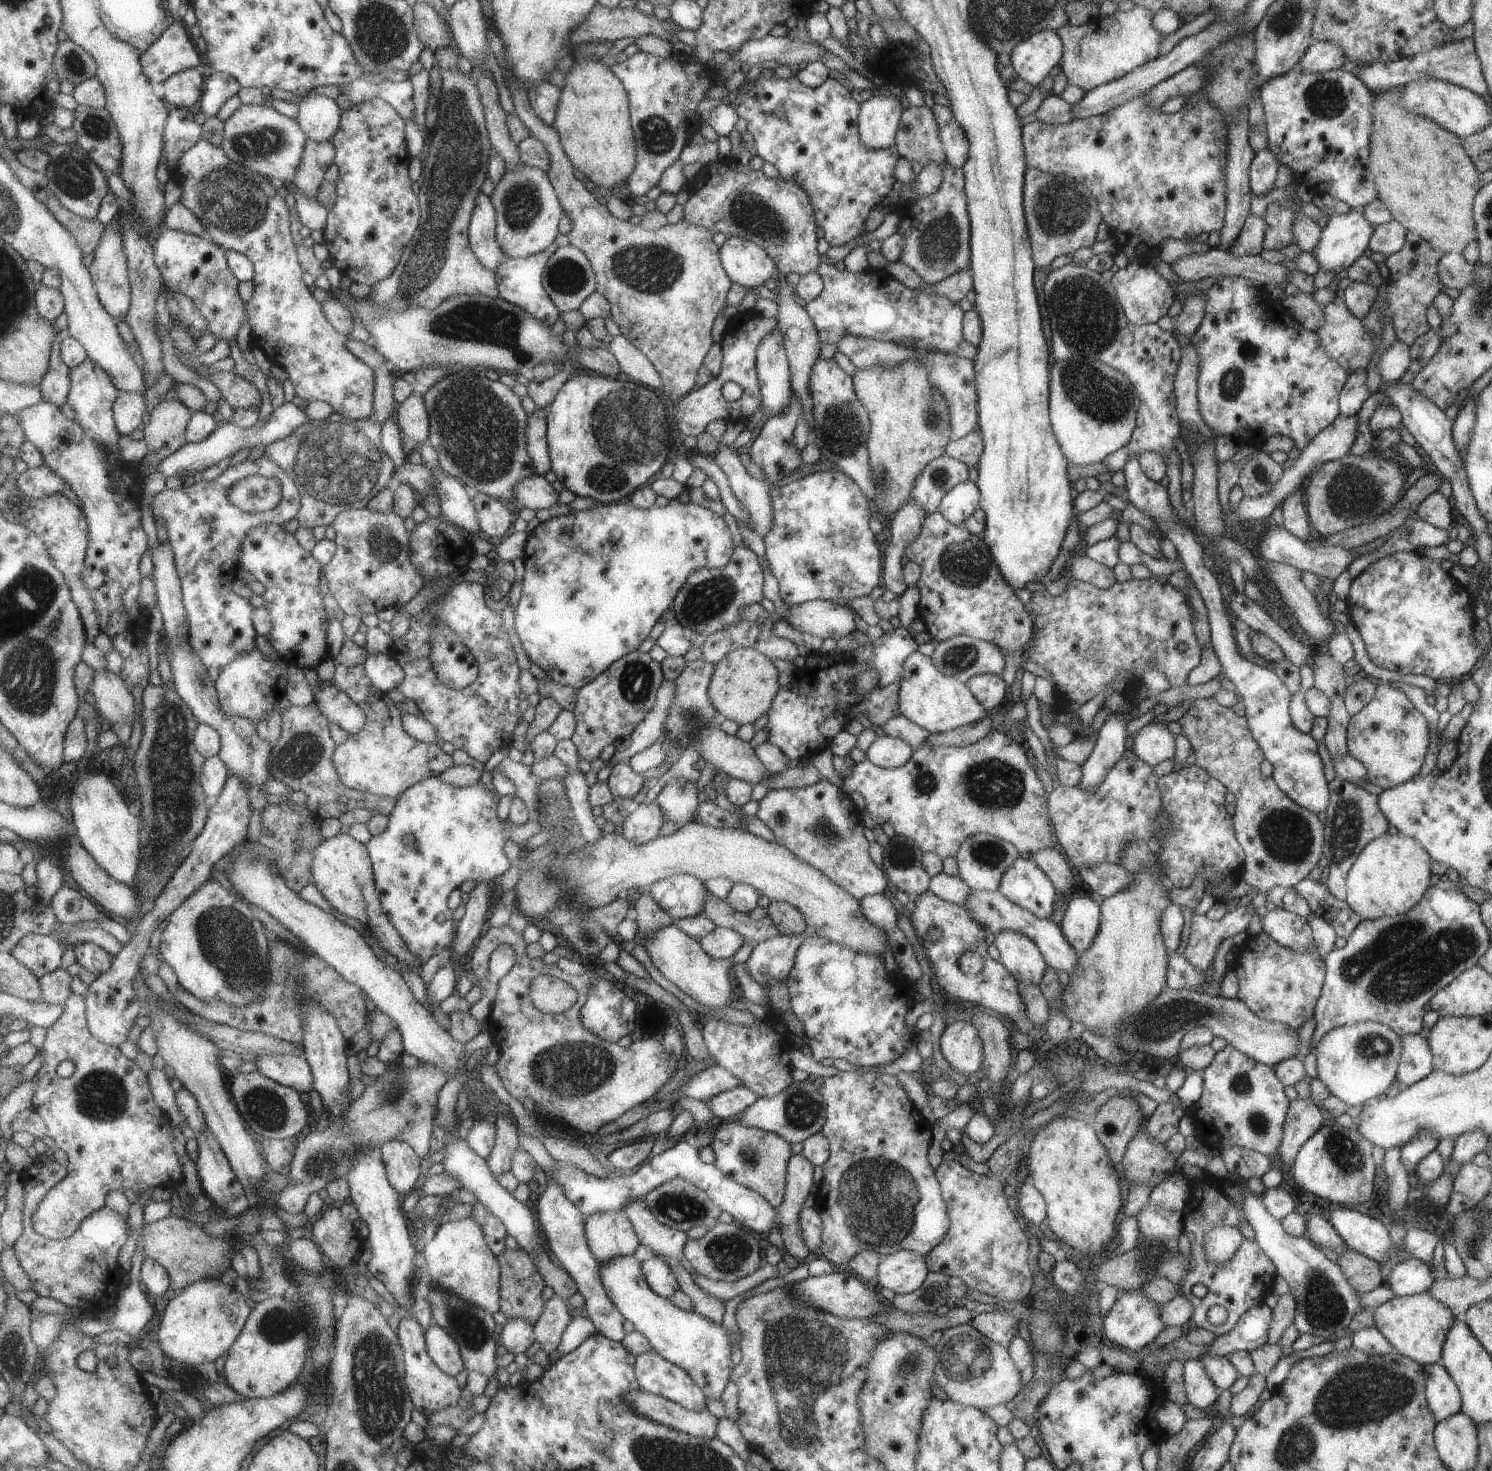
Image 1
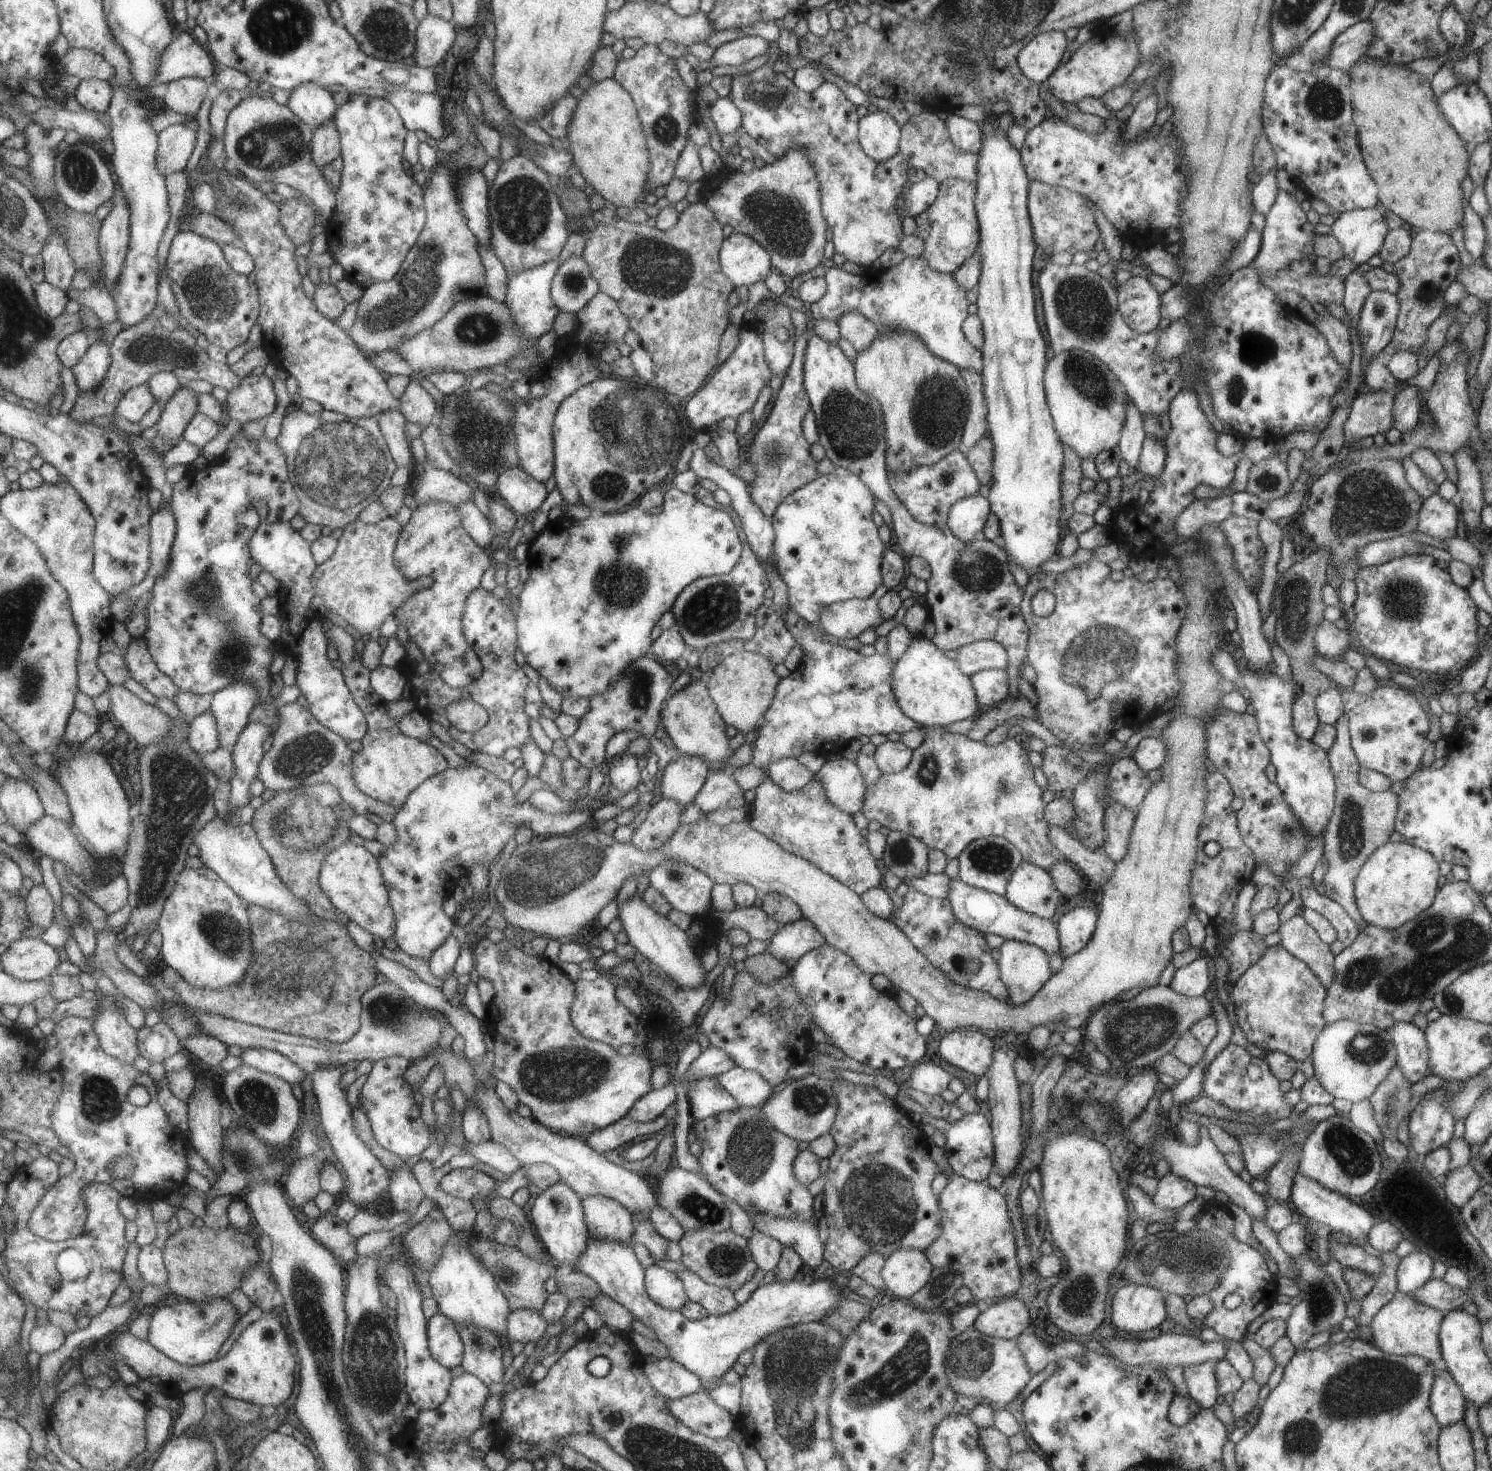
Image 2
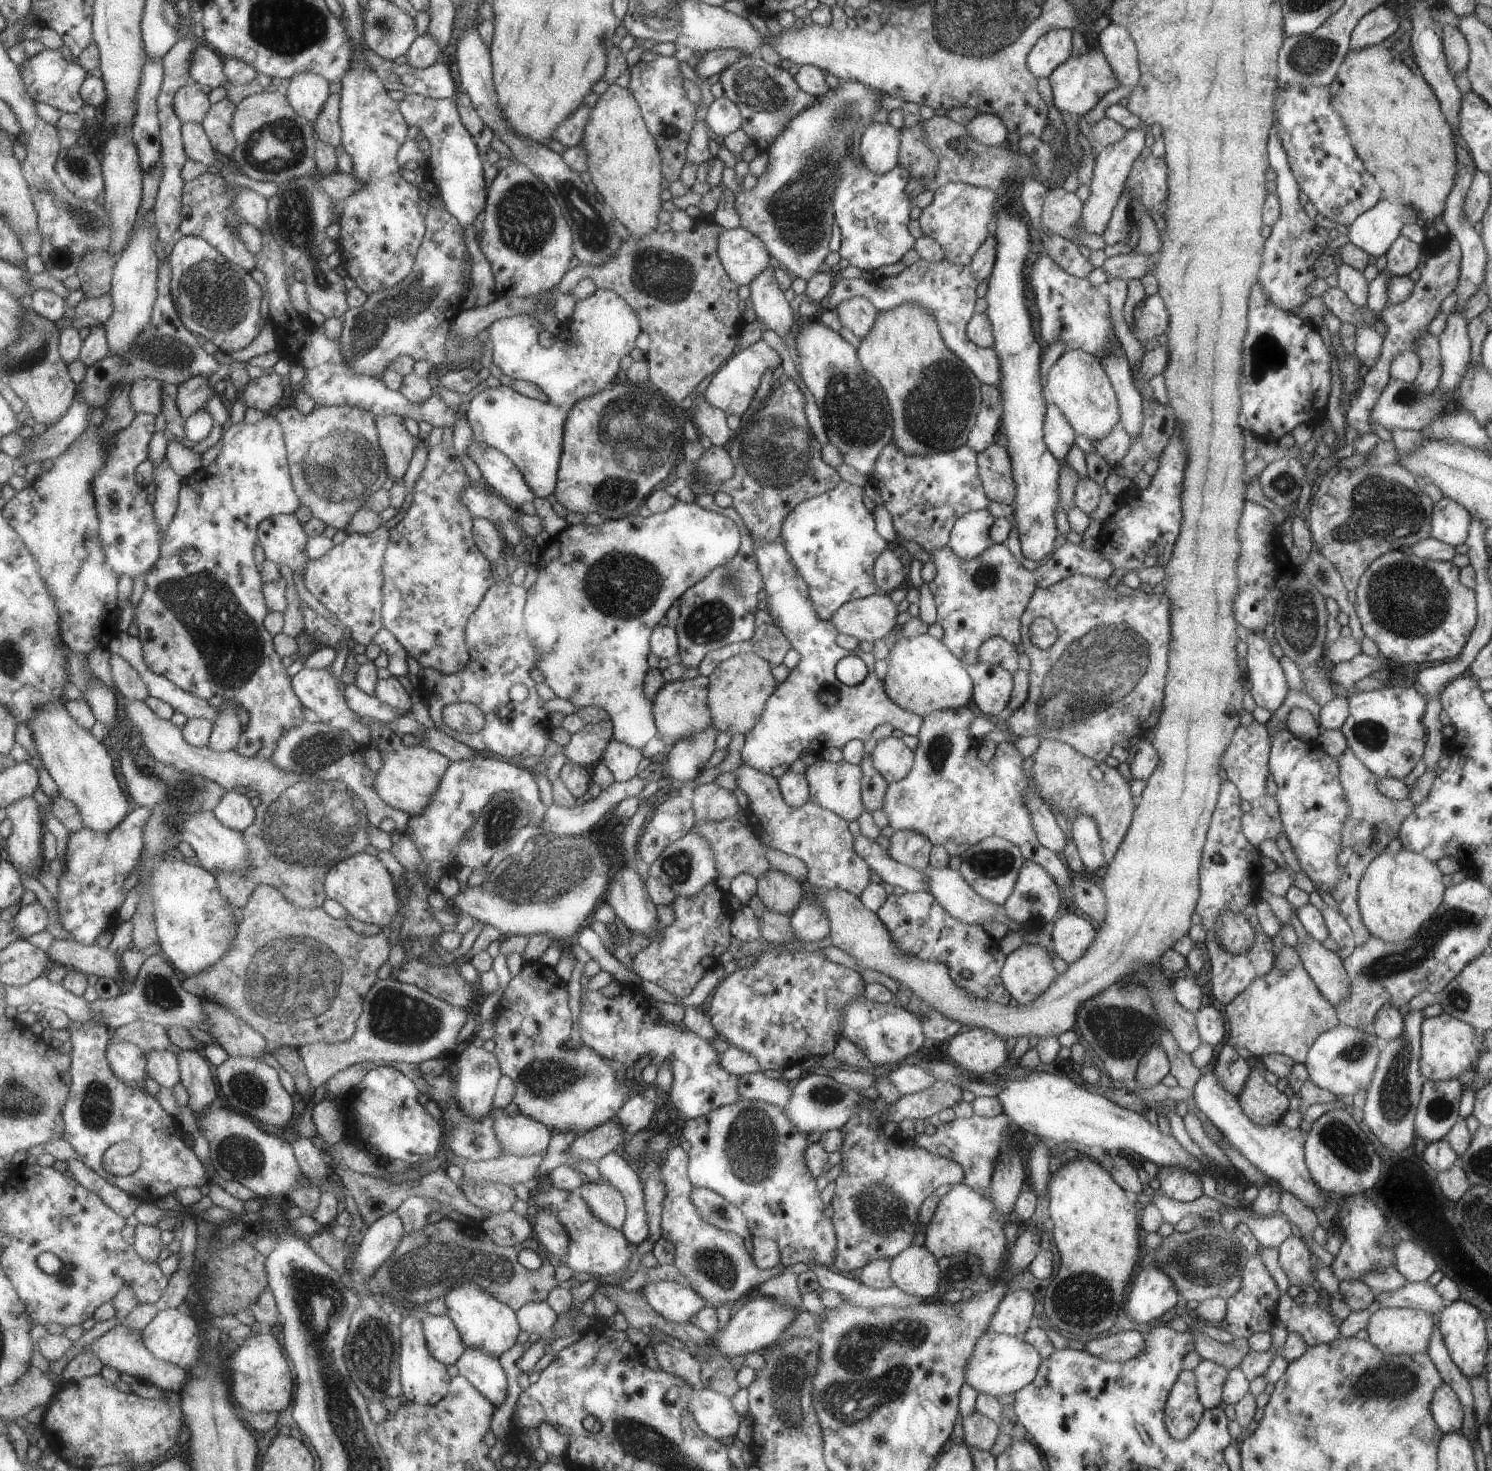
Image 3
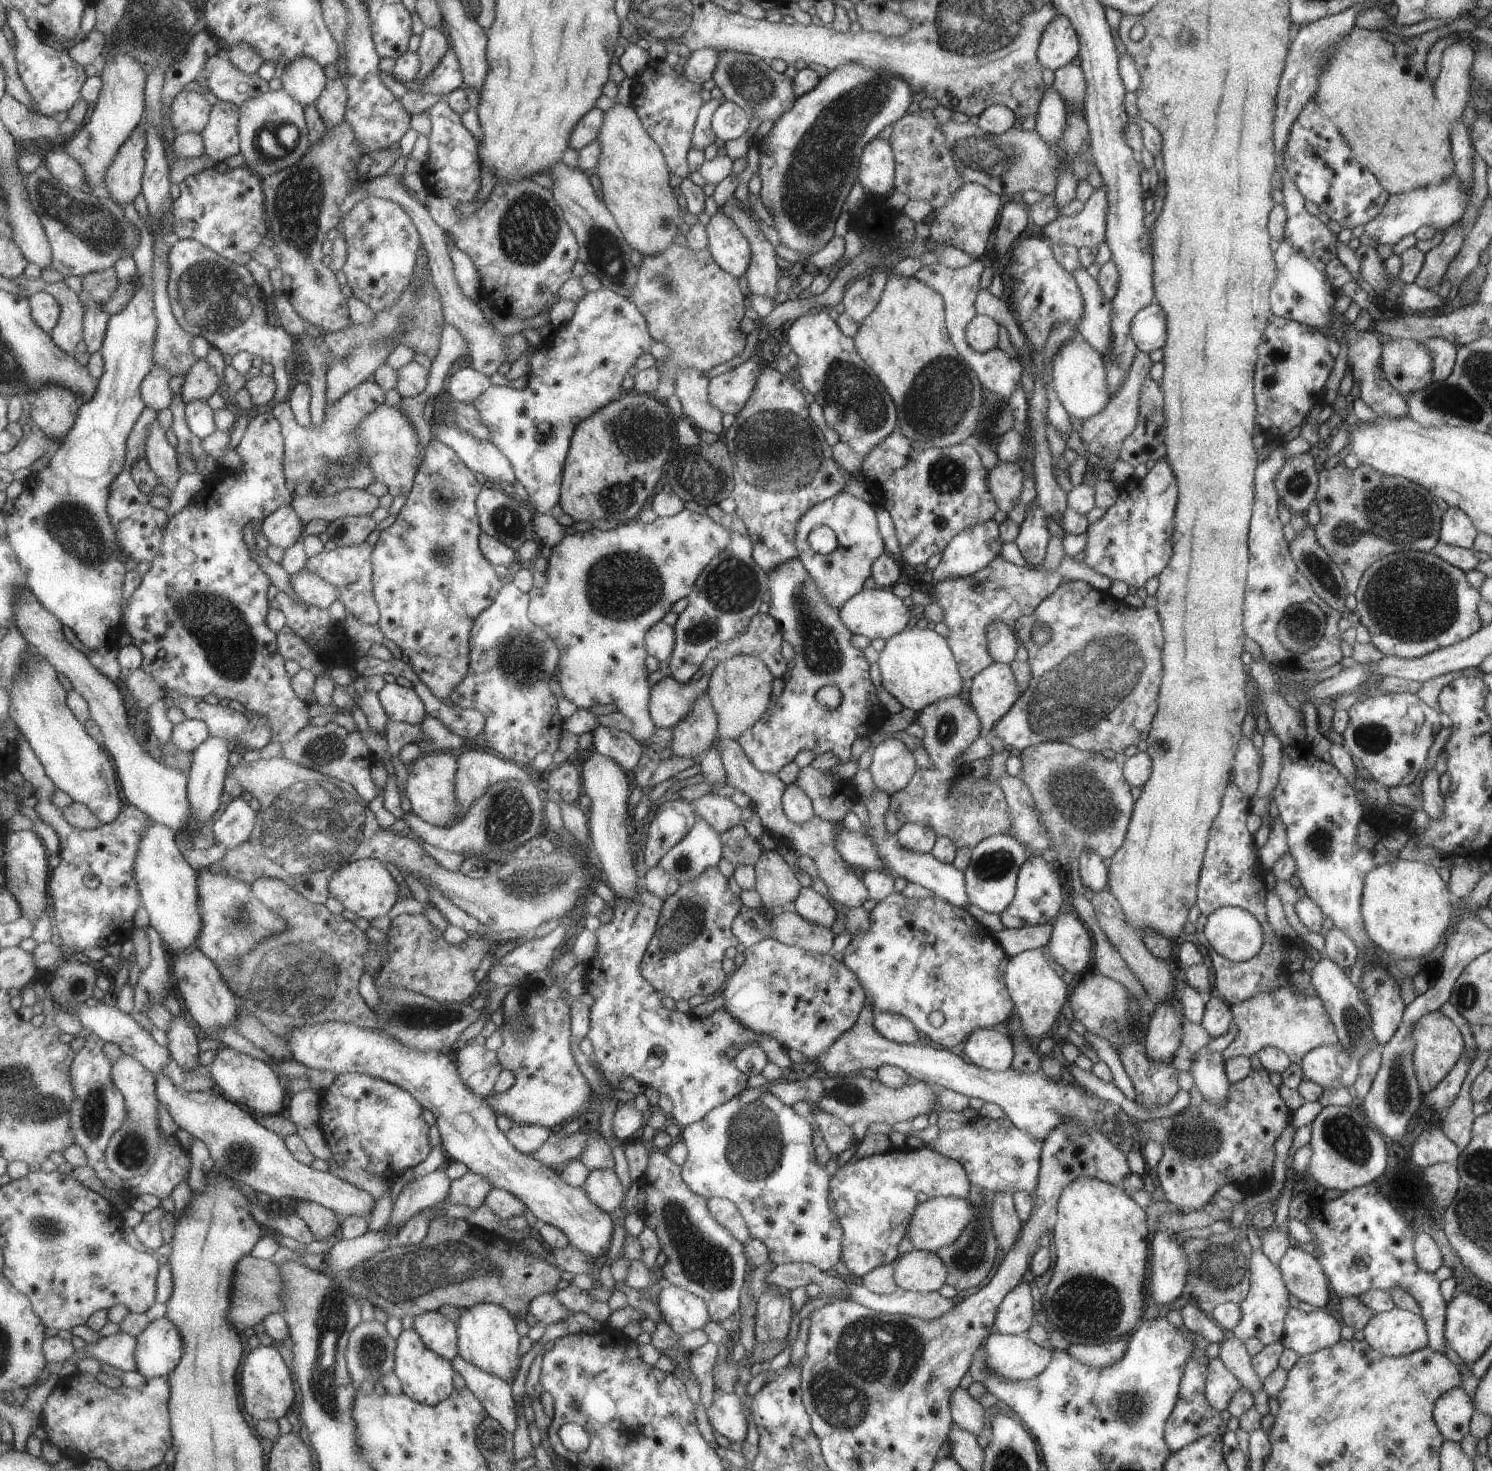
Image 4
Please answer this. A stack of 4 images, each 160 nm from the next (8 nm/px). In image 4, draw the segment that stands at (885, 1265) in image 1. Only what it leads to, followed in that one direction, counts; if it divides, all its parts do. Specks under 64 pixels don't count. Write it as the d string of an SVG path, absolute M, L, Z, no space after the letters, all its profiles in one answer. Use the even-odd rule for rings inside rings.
M913 1249L897 1260L894 1281L898 1288L918 1293L937 1291L947 1278L943 1261L934 1252Z

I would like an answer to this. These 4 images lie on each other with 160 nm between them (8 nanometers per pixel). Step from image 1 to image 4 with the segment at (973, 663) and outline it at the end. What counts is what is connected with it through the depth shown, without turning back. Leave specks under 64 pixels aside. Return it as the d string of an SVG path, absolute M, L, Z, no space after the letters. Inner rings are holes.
M988 622L985 625L985 638L987 652L993 662L1007 665L1015 659L1015 651L1019 648L1018 638L1004 622Z

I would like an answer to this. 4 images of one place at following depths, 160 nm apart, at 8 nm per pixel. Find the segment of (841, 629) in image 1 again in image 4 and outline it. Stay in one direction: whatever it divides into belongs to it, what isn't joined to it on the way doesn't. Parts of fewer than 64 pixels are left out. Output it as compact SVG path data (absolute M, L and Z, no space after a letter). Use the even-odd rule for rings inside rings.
M881 587L873 589L862 588L840 606L839 614L841 622L850 630L851 634L860 634L861 636L866 636L869 640L879 638L884 641L890 636L901 632L907 626L907 622L910 623L909 620L913 617L909 613L909 608L895 594L894 589Z

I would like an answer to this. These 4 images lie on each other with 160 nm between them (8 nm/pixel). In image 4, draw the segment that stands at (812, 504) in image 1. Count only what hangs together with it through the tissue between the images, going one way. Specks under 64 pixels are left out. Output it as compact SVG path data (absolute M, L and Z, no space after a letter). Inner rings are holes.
M839 491L823 502L810 506L797 521L794 534L794 545L798 552L796 558L810 574L818 592L825 597L826 604L833 608L843 605L846 600L863 588L863 582L870 576L873 561L885 552L874 509L871 503L865 503L850 493ZM821 524L833 530L838 542L837 548L826 555L813 552L807 544L807 534Z

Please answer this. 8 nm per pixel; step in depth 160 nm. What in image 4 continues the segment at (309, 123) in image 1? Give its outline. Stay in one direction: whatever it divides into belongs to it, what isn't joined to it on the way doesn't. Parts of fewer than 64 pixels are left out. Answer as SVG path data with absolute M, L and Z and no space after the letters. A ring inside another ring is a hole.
M297 57L292 64L284 66L281 77L283 88L302 107L315 102L323 92L327 80L323 67L311 57Z

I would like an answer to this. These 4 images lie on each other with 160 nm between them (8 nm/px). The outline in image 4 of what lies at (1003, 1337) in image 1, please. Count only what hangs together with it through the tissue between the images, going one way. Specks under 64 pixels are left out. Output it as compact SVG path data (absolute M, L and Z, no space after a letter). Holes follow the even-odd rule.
M1017 1283L996 1308L994 1328L1004 1335L1025 1333L1034 1322L1027 1283Z

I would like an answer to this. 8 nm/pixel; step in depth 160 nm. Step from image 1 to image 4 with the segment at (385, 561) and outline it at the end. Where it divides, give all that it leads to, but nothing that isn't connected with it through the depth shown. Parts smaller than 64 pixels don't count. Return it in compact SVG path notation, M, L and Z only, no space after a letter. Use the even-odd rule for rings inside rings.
M365 541L348 547L335 547L329 552L321 551L315 556L308 557L305 568L318 574L338 590L338 598L343 603L345 612L352 614L365 624L375 624L379 620L379 611L372 595L372 566L370 554L372 546Z

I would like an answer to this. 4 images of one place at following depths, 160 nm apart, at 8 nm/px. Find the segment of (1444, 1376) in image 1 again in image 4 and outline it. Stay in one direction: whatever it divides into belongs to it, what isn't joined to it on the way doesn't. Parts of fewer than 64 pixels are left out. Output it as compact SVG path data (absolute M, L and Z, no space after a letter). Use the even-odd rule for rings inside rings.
M1455 1386L1441 1394L1434 1402L1432 1419L1442 1434L1442 1440L1458 1443L1469 1434L1469 1420L1474 1411L1472 1398L1463 1387Z

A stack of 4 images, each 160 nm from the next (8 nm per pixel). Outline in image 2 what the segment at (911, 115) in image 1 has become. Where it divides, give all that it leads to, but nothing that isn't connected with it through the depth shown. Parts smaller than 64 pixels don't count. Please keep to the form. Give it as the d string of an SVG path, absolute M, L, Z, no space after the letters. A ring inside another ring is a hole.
M924 108L917 116L900 128L899 150L908 166L921 169L926 176L933 177L939 184L945 179L961 179L975 182L978 154L959 150L949 138L945 123L940 120L935 111Z

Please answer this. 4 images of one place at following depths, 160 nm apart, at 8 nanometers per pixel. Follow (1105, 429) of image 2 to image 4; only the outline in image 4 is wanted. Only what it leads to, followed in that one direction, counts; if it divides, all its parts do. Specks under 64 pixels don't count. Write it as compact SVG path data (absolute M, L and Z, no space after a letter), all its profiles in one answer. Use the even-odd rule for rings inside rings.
M1079 334L1061 344L1052 356L1052 384L1069 415L1085 420L1103 410L1109 400L1106 393L1102 356Z

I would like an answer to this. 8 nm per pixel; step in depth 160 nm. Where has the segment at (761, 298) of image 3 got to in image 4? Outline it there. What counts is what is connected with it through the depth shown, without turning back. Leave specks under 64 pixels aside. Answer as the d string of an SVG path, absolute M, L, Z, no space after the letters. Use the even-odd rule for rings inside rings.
M731 195L721 206L716 208L716 212L729 217L749 245L750 257L744 275L750 292L772 299L777 293L777 276L780 272L775 263L777 255L773 245L761 233L754 220L743 212L740 205L740 202Z

